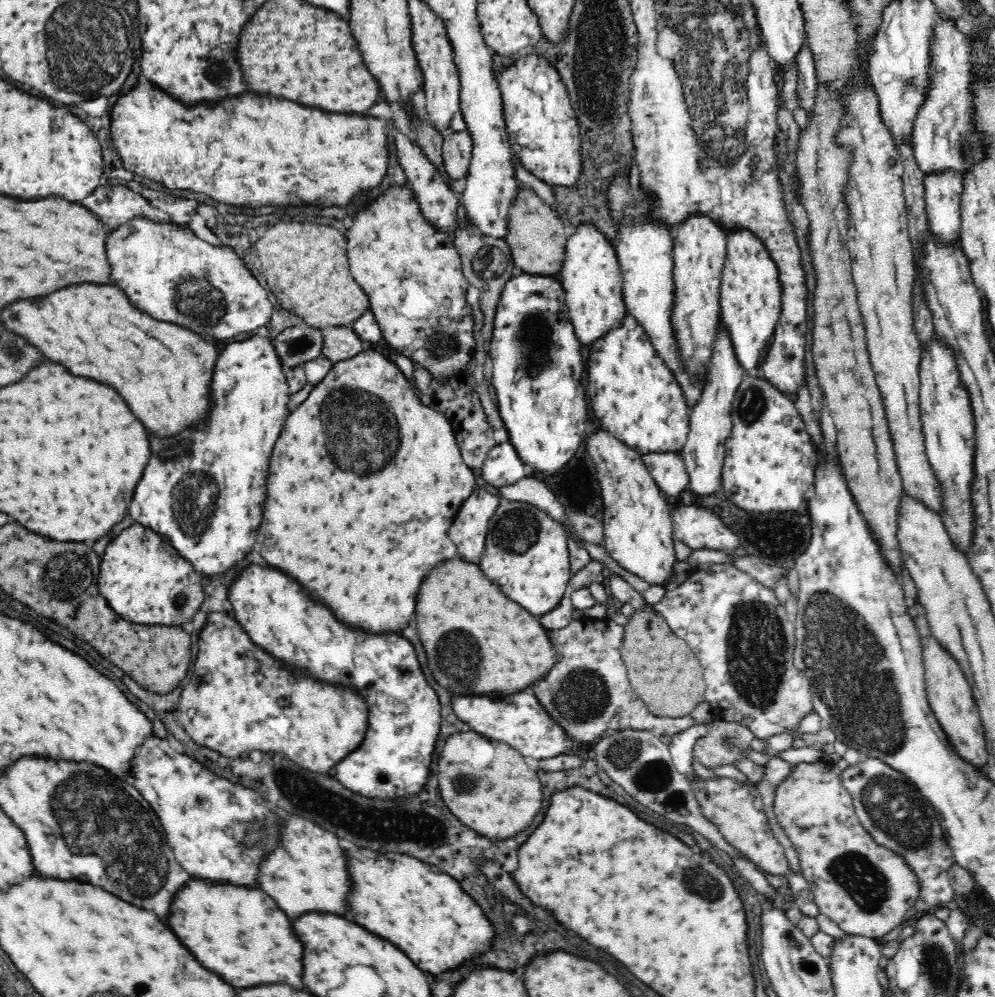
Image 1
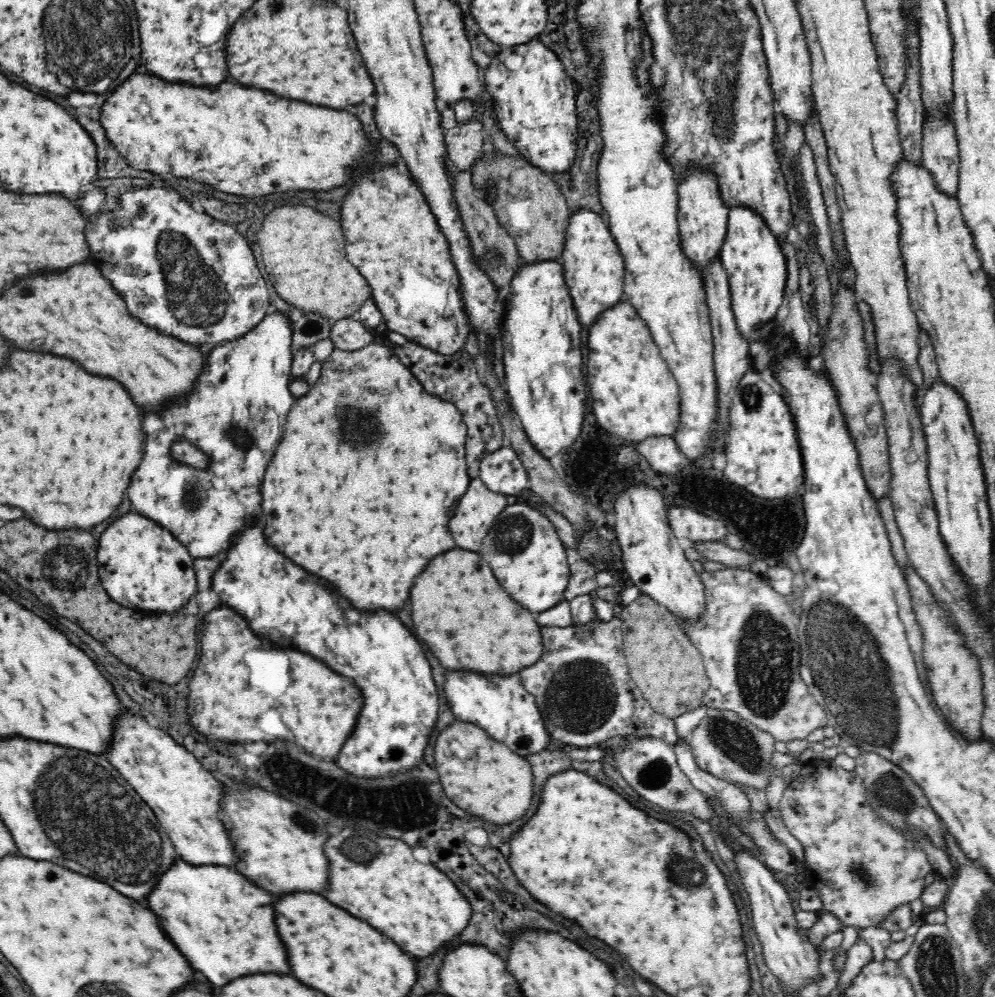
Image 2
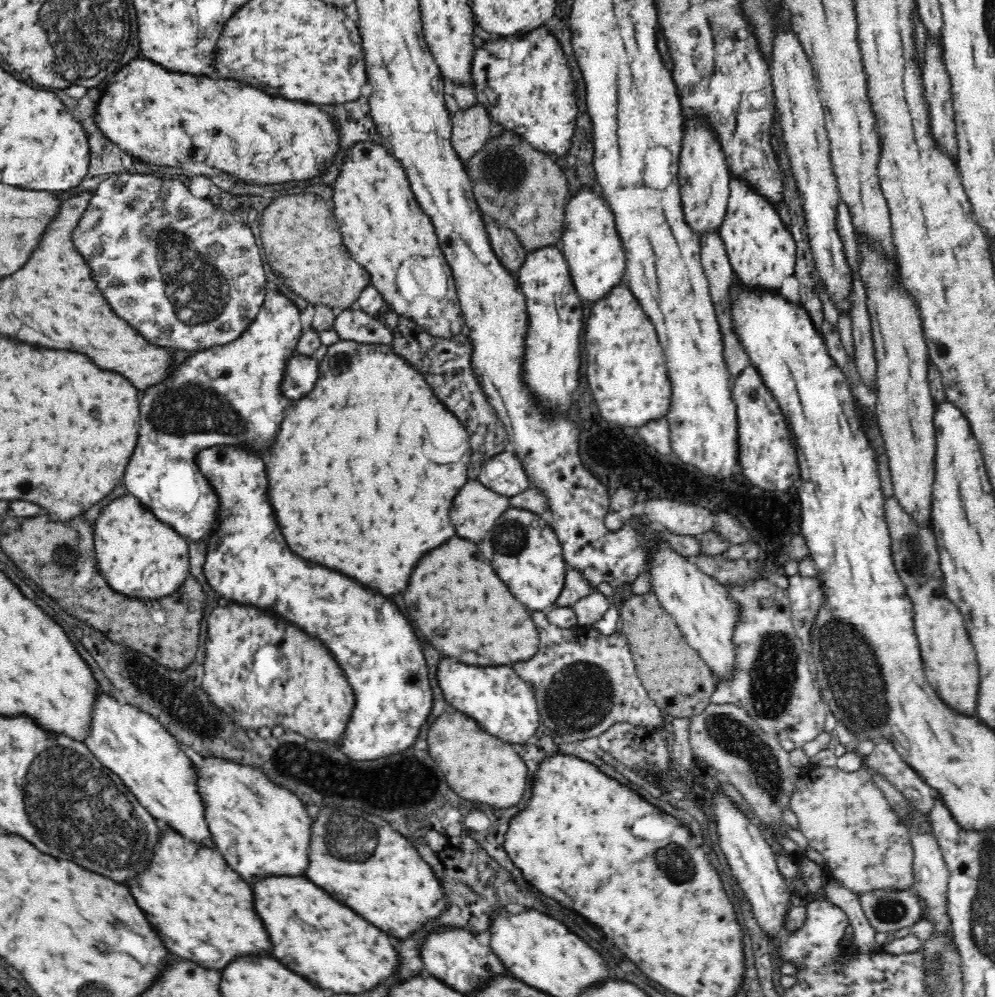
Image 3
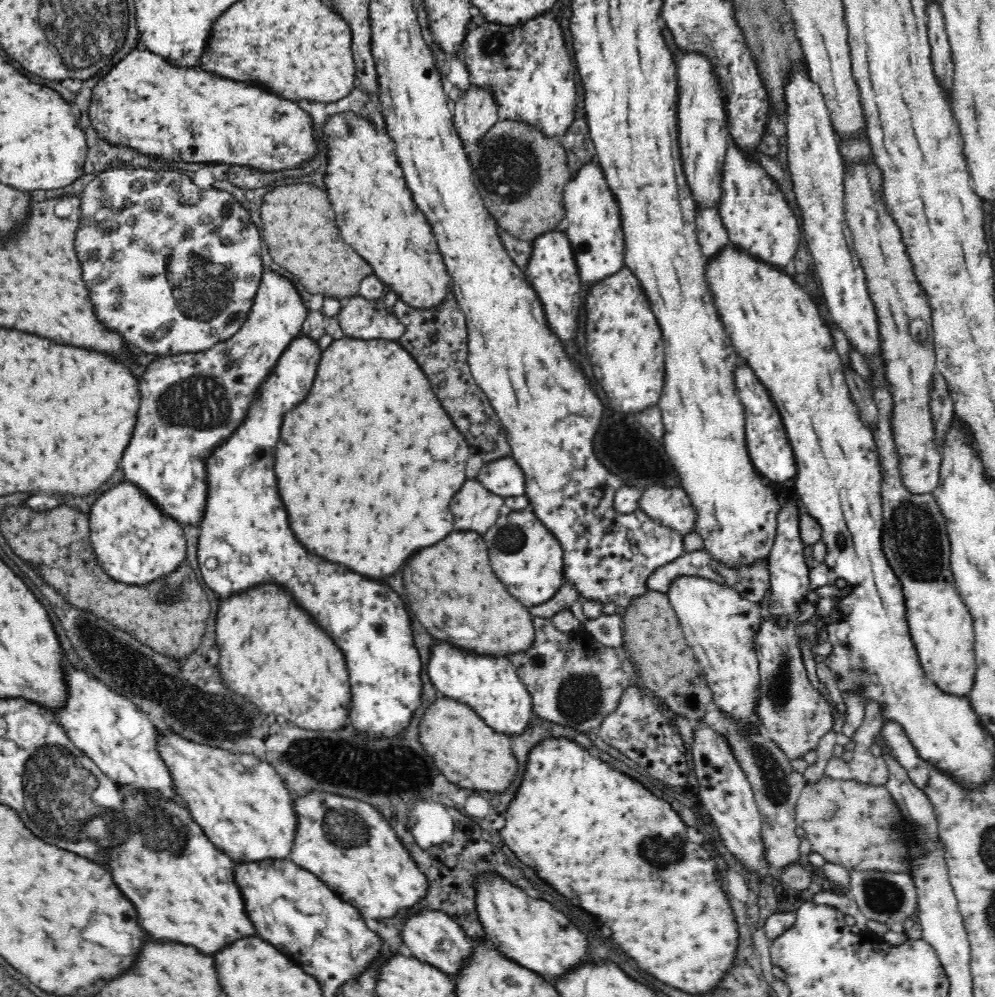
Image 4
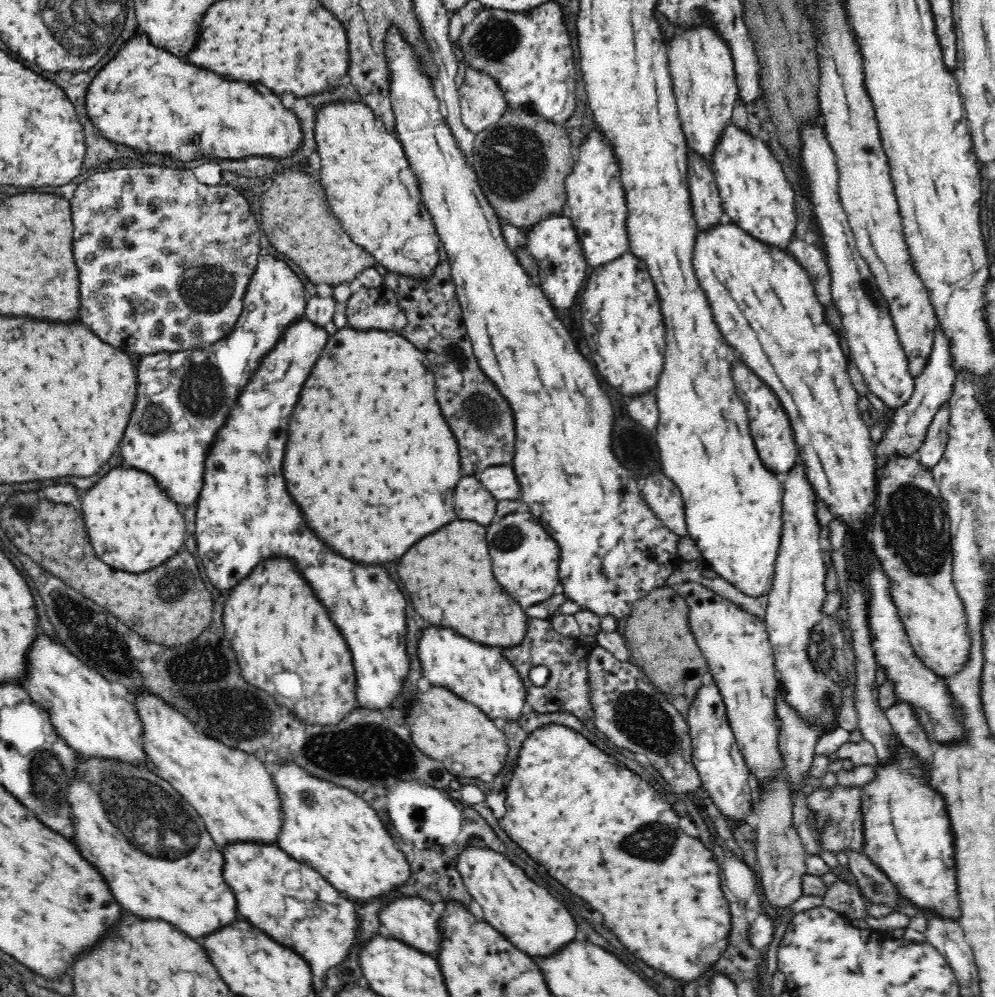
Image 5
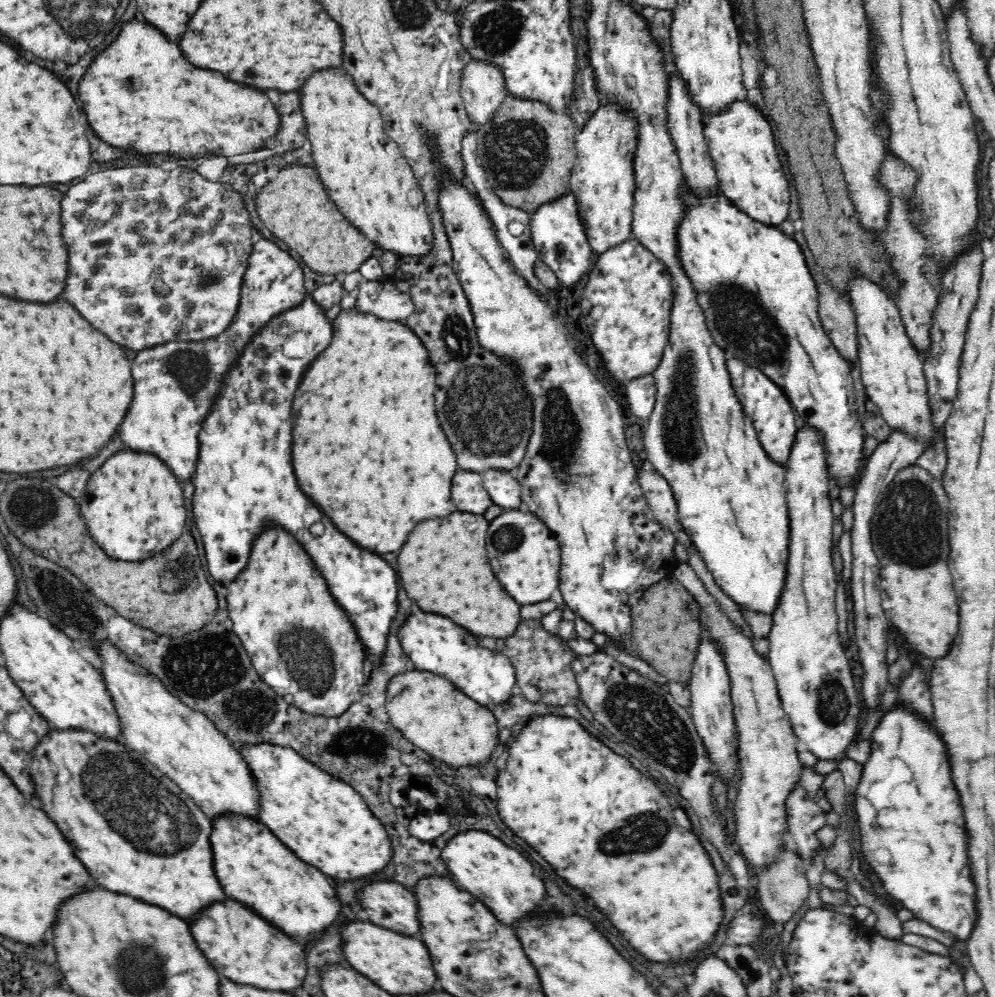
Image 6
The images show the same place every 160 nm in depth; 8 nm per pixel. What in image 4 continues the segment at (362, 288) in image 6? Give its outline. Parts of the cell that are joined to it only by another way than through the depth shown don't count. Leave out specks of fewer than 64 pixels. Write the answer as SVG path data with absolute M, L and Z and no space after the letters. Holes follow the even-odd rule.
M358 294L343 304L336 320L339 321L344 336L364 340L386 337L398 341L406 330L406 325L386 308L383 297L366 299Z

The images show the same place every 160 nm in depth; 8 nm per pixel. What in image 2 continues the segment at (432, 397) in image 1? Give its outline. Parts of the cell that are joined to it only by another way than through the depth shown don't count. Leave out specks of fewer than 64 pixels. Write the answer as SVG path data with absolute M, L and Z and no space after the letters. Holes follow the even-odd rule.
M406 338L406 344L400 344L400 346L392 343L390 348L400 361L408 362L408 366L416 370L416 378L424 384L424 388L430 394L448 394L440 398L448 398L446 401L459 408L468 431L465 446L468 474L472 479L478 477L481 460L503 447L504 429L502 429L500 410L494 405L494 398L488 386L480 380L470 352L462 347L455 353L444 354L432 347L424 347L412 338Z

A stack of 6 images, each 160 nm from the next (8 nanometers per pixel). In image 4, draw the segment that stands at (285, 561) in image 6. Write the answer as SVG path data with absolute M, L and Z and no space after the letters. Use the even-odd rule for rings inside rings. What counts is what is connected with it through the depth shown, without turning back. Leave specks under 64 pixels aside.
M274 582L256 583L238 596L224 600L218 610L216 634L222 652L220 666L224 666L229 688L246 695L262 706L264 712L282 714L286 720L306 730L338 730L349 722L352 695L344 654L284 586Z

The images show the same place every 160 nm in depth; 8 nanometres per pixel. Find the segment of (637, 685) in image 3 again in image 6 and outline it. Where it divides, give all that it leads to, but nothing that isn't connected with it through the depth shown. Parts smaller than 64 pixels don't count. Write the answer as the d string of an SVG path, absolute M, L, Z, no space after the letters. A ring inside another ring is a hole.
M522 620L512 636L496 642L500 642L501 652L515 668L516 690L529 701L563 705L579 697L579 687L569 666L577 656L565 640L548 635L538 620Z

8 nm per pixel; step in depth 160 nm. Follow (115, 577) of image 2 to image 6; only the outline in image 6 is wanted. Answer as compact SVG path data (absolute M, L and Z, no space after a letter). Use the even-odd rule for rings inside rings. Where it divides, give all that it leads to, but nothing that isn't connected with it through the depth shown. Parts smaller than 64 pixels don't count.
M124 447L109 456L90 476L84 492L76 498L88 532L112 557L123 561L140 561L153 557L170 546L183 533L186 526L186 502L182 481L164 459L149 451L132 450Z

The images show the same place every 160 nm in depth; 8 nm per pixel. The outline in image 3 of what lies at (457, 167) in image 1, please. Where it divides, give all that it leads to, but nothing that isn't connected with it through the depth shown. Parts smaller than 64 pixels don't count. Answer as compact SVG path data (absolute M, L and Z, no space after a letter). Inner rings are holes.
M476 102L476 104L462 109L460 107L452 114L452 144L460 159L467 162L476 154L476 151L484 148L494 125L488 109Z

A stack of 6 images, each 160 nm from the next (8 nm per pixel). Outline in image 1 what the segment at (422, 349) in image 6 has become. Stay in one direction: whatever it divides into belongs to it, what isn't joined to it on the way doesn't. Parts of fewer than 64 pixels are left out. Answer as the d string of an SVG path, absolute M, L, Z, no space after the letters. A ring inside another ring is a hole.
M371 348L364 350L352 356L352 358L347 358L346 360L339 360L333 363L332 368L328 371L328 374L317 382L308 397L290 414L287 416L284 428L278 438L272 452L272 462L270 464L270 474L268 474L268 482L266 482L266 490L268 490L268 500L266 500L266 506L264 506L264 520L258 528L258 534L256 534L256 544L254 548L264 556L266 562L272 562L274 566L284 566L284 570L288 570L288 574L296 574L296 578L300 578L300 582L304 582L304 586L308 586L322 602L328 602L328 606L332 606L332 610L336 610L336 614L340 614L340 618L344 618L344 622L352 622L352 626L364 626L364 630L402 630L410 618L414 616L414 604L416 604L416 586L420 586L420 578L424 578L424 574L428 574L428 570L444 560L444 558L452 558L452 554L456 554L456 544L448 538L448 528L452 524L452 520L456 518L456 510L460 508L460 502L464 502L464 498L468 498L468 494L472 492L474 488L474 482L477 482L477 478L473 472L468 470L468 465L463 461L463 456L458 446L458 441L456 441L456 433L453 423L449 420L446 413L442 413L440 409L430 408L426 404L420 402L420 397L416 396L414 392L414 384L402 374L402 370L389 360L382 352L377 352L375 349Z

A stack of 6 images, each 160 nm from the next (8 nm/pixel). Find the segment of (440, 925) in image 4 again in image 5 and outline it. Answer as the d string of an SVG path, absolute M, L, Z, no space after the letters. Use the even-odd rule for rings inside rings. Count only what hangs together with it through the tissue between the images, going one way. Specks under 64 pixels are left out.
M401 895L378 912L378 920L388 935L435 956L441 937L437 928L439 914L438 907L422 898Z

